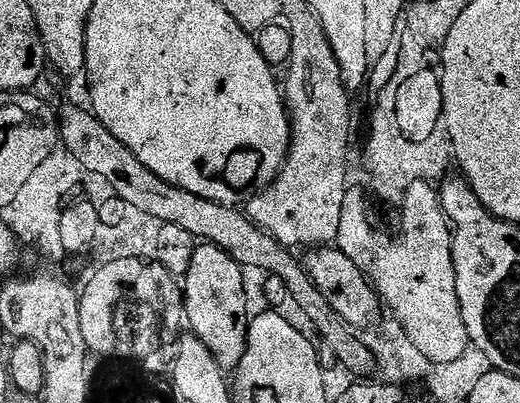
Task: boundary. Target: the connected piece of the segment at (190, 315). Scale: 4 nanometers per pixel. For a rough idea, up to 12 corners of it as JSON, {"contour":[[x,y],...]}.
{"contour":[[197,245],[182,280],[191,333],[225,372],[245,353],[241,266]]}

